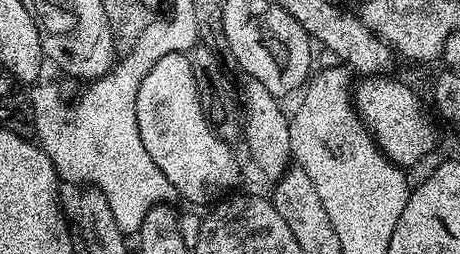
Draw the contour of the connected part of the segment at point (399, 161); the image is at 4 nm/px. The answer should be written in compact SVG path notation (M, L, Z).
M363 75L353 89L353 100L359 116L375 138L379 149L393 164L400 167L423 161L435 149L439 141L439 129L435 126L436 114L406 85L388 75Z

